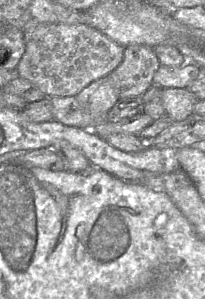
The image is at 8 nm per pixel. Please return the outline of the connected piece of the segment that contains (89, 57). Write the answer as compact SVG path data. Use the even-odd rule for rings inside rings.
M29 23L23 34L25 51L16 75L32 82L45 97L76 96L90 83L109 75L123 59L124 46L85 24Z

